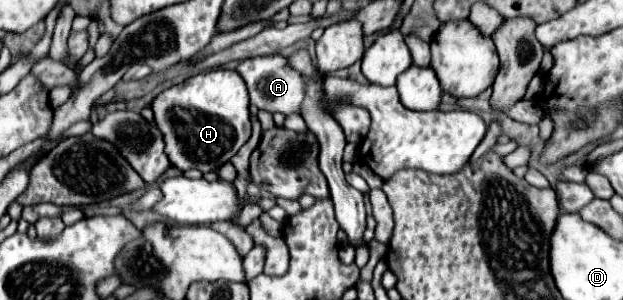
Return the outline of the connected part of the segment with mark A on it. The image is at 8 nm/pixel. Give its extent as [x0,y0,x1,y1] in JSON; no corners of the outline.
[237,54,305,116]

